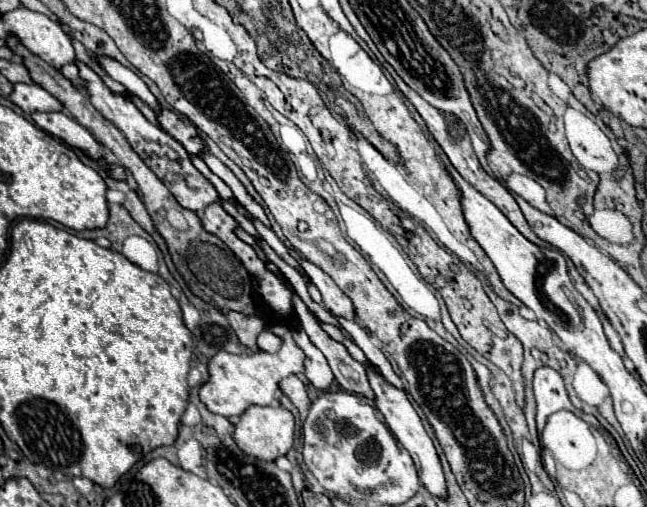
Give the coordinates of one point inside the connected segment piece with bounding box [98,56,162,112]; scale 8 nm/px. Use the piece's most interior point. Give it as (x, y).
(115, 69)

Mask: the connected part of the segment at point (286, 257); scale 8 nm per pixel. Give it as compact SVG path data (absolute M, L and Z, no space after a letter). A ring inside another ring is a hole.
M256 218L252 220L252 224L254 224L254 228L258 230L258 234L264 238L264 242L266 242L266 244L268 244L268 246L270 246L270 248L272 248L272 250L274 250L274 252L276 252L276 254L286 262L286 264L290 264L290 266L292 266L292 268L296 268L302 276L306 276L304 268L296 262L296 258L292 258L292 254L288 252L288 248L278 240L278 236L276 236L268 226L264 226L264 224L262 224L260 220L256 220Z

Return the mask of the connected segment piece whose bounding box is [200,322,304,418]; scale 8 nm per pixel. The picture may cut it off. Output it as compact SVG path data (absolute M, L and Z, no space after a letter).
M282 323L265 324L265 329L282 338L282 348L276 354L268 352L256 352L256 354L230 354L220 352L216 354L210 364L210 380L200 388L200 400L206 404L206 408L220 416L240 416L246 412L248 406L270 406L278 388L278 382L294 372L304 372L304 352L296 346L290 328Z

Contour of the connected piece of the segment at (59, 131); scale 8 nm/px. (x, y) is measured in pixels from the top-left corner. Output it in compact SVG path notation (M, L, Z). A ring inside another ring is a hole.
M32 112L30 116L42 130L60 138L72 148L84 150L90 158L96 160L104 156L102 146L94 140L94 136L84 126L80 126L74 118L70 118L66 112Z

